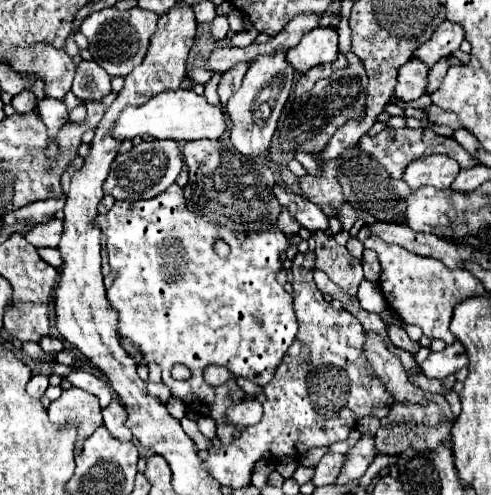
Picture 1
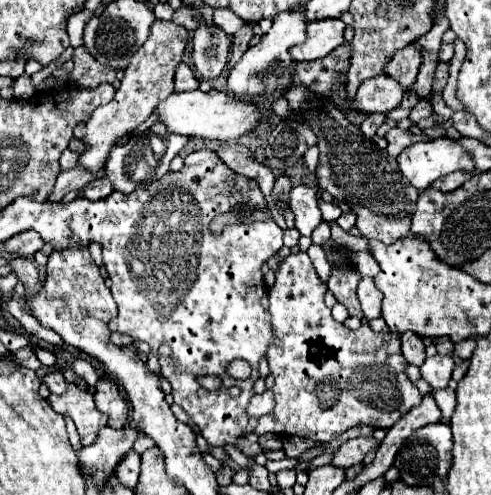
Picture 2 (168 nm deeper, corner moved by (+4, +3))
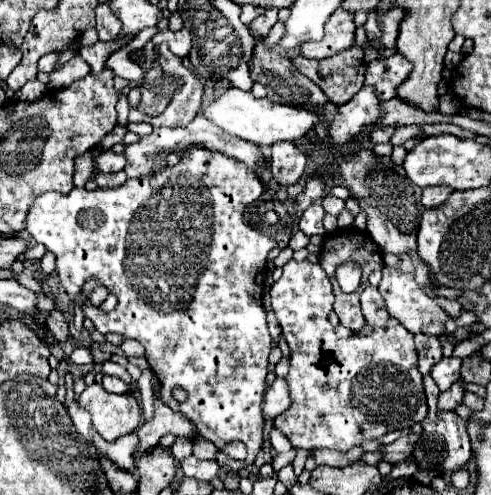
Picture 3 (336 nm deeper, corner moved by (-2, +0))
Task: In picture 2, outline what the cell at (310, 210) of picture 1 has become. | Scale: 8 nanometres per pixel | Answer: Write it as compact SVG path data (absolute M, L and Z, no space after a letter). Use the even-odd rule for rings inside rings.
M298 185L290 191L290 203L292 211L296 213L296 229L300 231L300 235L310 237L316 225L322 223L322 213L318 209L316 193L306 185Z

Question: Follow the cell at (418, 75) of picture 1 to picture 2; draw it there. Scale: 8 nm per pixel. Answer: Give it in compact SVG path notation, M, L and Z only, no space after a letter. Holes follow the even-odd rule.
M376 75L360 83L356 97L350 103L352 111L370 115L370 113L388 113L400 105L404 89L392 81L392 77Z

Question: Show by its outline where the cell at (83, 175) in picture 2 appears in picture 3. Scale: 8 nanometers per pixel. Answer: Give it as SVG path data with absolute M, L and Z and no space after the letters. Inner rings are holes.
M102 152L100 156L96 156L96 174L106 174L106 172L120 172L124 168L124 156L122 154L114 154L114 152Z

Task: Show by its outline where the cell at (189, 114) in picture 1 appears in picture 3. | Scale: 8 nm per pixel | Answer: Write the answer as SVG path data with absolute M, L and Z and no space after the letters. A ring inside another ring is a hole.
M228 88L220 98L216 98L210 106L202 110L202 116L222 128L224 132L238 136L246 142L254 142L258 146L270 146L276 142L294 142L302 138L314 124L318 122L318 116L304 108L294 108L288 104L276 104L268 98L254 98L252 92L244 92L238 88Z

